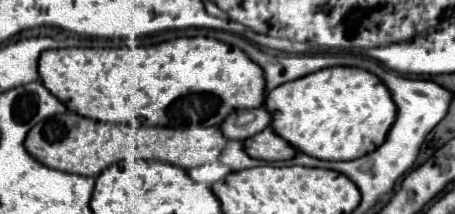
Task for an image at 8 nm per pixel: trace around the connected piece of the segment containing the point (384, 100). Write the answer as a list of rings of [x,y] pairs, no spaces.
[[[328,67],[298,81],[288,81],[266,95],[264,107],[272,115],[272,129],[284,141],[326,161],[352,161],[372,153],[384,143],[396,119],[396,105],[386,85],[370,71],[356,67]]]

